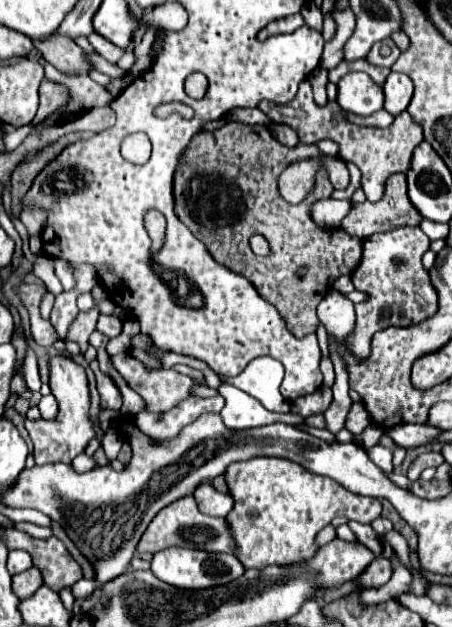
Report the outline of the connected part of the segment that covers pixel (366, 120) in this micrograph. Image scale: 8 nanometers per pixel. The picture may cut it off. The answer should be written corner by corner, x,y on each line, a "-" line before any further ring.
380,109
374,115
368,115
368,117
358,117
354,113
344,113
344,117
350,123
356,123
356,125
372,125
372,127
388,127
394,121
394,117
386,109

